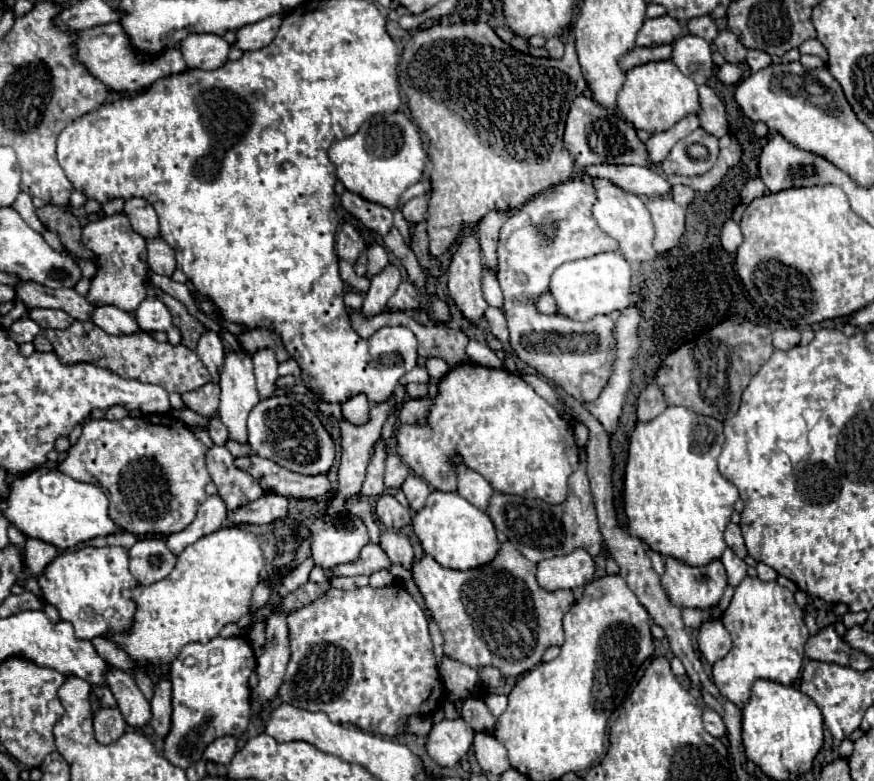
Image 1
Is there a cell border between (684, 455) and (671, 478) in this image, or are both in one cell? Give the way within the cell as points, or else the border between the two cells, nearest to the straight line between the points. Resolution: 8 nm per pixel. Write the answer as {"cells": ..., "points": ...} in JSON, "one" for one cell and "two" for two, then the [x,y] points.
{"cells":"one","points":[[672,466]]}

